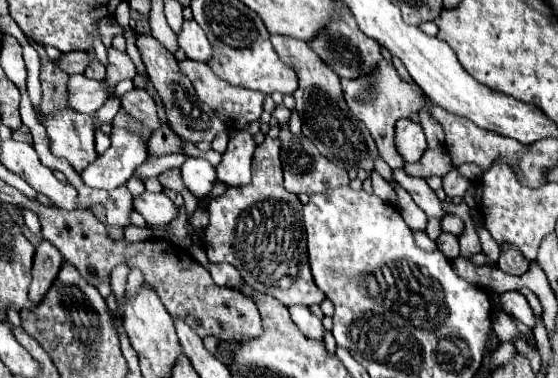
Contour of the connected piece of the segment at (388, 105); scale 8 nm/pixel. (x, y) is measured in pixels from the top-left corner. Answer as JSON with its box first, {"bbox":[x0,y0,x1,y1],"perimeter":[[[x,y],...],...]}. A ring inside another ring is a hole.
{"bbox":[342,61,424,169],"perimeter":[[[384,61],[380,69],[376,69],[374,75],[360,77],[354,81],[342,79],[342,89],[344,89],[344,99],[350,107],[350,111],[366,125],[370,135],[374,137],[380,155],[386,159],[386,163],[392,169],[404,166],[404,162],[394,145],[394,123],[400,117],[410,117],[412,111],[420,111],[424,107],[424,95],[410,83],[402,81],[392,67],[392,63]]]}

